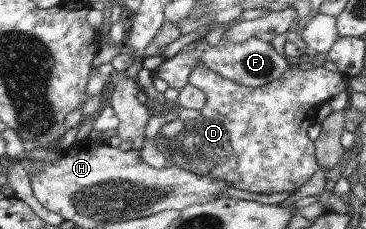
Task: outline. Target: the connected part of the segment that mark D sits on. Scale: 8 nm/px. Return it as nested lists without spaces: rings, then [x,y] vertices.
[[[198,63],[189,76],[189,83],[206,93],[206,105],[200,115],[186,123],[186,130],[175,138],[170,138],[168,157],[170,162],[184,171],[192,171],[204,177],[228,181],[236,189],[250,193],[282,193],[296,191],[316,173],[318,158],[314,155],[314,141],[308,139],[308,125],[316,124],[316,111],[322,103],[329,102],[340,91],[349,86],[348,75],[344,72],[330,71],[324,66],[313,66],[308,70],[290,68],[282,77],[260,87],[246,87],[234,83],[210,71]]]

